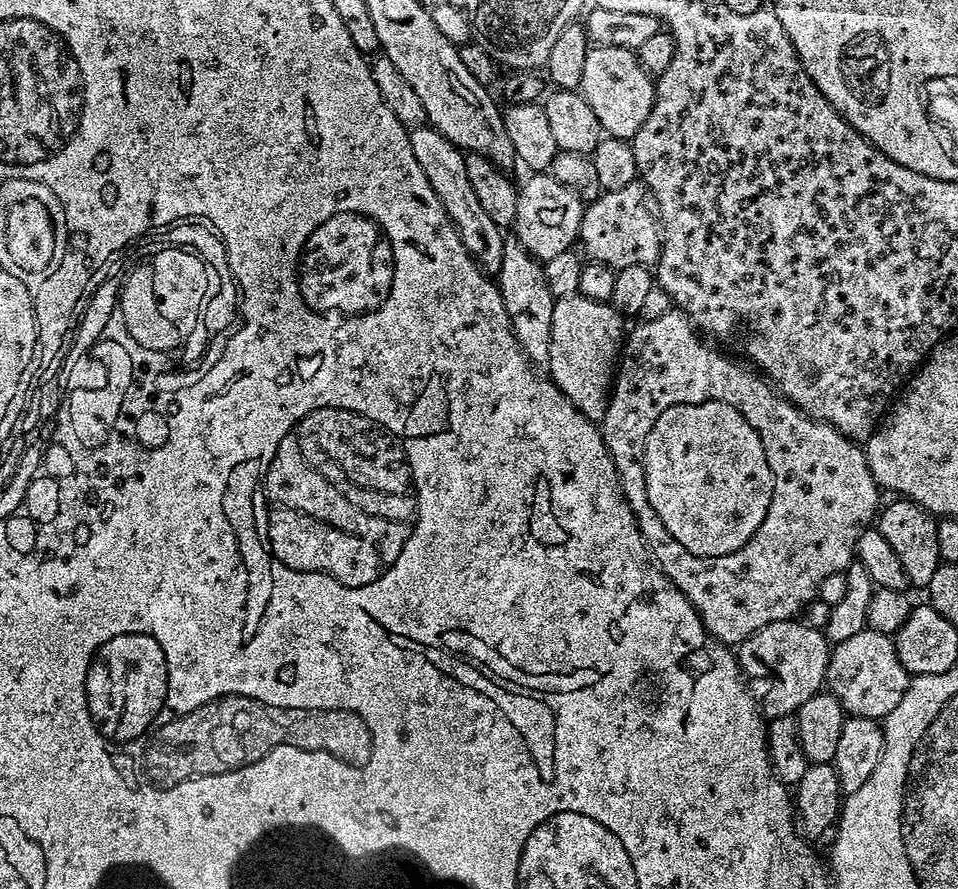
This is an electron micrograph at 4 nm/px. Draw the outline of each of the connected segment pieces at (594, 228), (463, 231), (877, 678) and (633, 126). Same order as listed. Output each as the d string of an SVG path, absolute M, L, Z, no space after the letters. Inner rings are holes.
M636 182L613 192L601 191L585 207L584 216L580 219L578 244L579 247L584 247L583 255L588 255L589 261L604 264L613 270L628 266L648 268L655 265L660 259L661 239L660 226L646 199L645 189Z
M431 126L413 127L408 133L408 141L418 166L422 166L422 174L426 174L426 182L430 182L434 194L438 194L442 202L445 214L451 218L462 246L485 273L496 274L500 269L506 236L494 218L482 210L478 197L474 195L474 186L470 186L470 177L466 174L465 153Z
M865 627L854 634L854 638L846 638L831 649L826 688L848 716L883 721L890 710L898 706L909 683L909 674L896 658L896 646L891 636L883 636Z
M589 47L578 91L586 98L590 110L594 110L601 129L611 139L625 142L631 141L632 136L638 134L656 97L653 77L636 61L635 51L630 48Z

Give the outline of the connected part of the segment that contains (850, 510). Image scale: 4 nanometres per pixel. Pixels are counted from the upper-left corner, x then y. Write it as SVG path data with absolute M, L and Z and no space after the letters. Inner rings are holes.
M678 310L671 311L653 320L644 320L633 332L631 329L627 333L626 343L618 357L608 409L602 421L602 435L616 467L616 474L620 477L620 491L624 493L624 501L628 503L628 509L644 535L644 542L648 545L655 567L692 603L704 624L704 631L713 641L725 646L739 646L758 630L762 630L762 626L770 626L770 622L799 617L799 612L815 598L820 583L830 579L835 572L843 573L853 563L851 560L857 555L860 535L873 523L882 492L859 443L843 436L837 428L831 428L821 420L814 420L799 410L791 413L792 425L788 425L780 416L772 417L768 412L758 412L762 408L759 394L740 392L740 384L748 380L747 374L732 368L731 362L723 360L714 349L706 348L687 316ZM707 400L726 402L739 408L746 422L754 424L757 432L768 438L764 441L766 462L776 465L772 472L772 510L766 518L766 526L762 526L760 534L752 532L738 550L722 558L714 558L708 552L694 552L674 532L668 532L674 528L666 528L664 520L656 518L652 500L644 490L644 476L640 474L640 454L642 450L648 450L642 448L642 440L652 436L656 422L662 418L662 412L670 406L694 406ZM788 455L792 455L796 461L793 464L782 464Z

